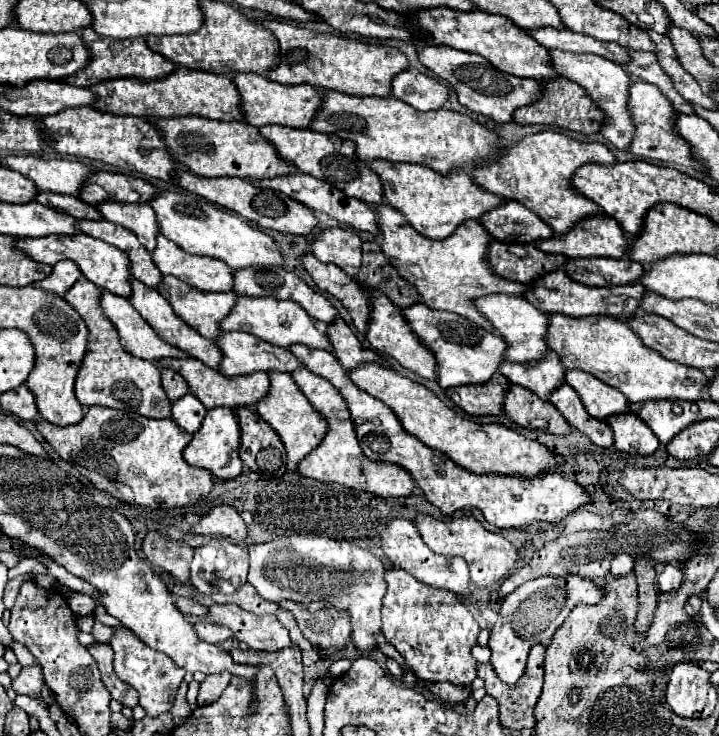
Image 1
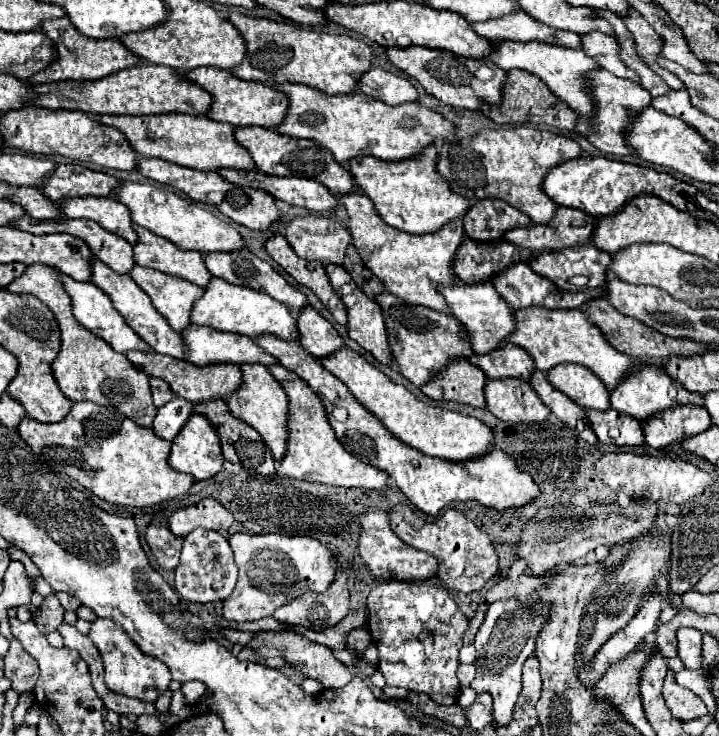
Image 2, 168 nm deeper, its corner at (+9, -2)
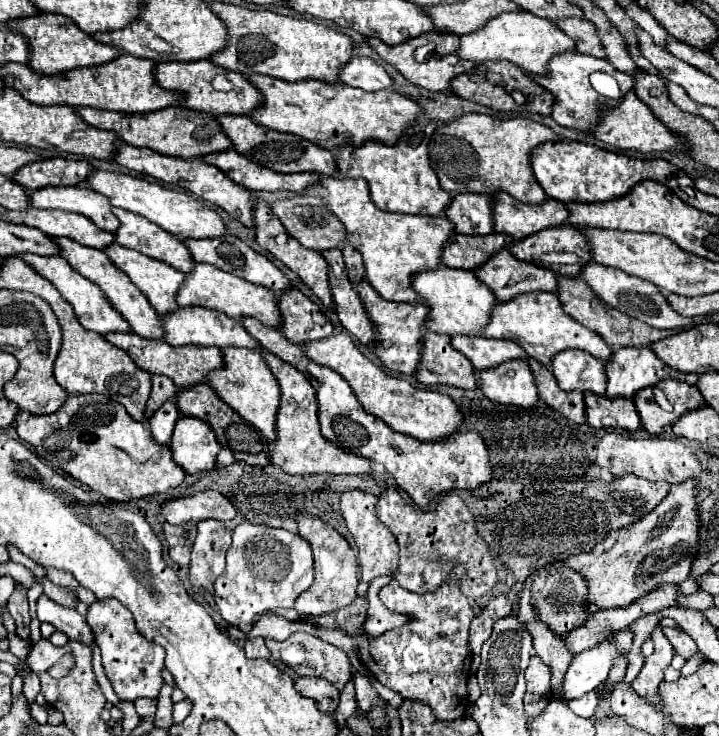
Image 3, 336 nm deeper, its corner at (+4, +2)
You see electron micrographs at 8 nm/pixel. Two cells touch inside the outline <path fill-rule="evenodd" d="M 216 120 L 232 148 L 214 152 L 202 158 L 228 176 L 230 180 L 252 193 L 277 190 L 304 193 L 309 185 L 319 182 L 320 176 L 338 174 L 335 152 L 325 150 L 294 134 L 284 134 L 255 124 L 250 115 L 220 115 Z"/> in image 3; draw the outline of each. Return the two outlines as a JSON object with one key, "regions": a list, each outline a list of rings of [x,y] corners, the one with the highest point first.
{"regions":[[[[220,115],[216,116],[216,120],[225,136],[229,138],[232,148],[255,164],[262,164],[282,174],[302,172],[313,172],[320,176],[338,174],[335,152],[325,150],[314,142],[294,136],[294,134],[284,134],[284,132],[264,128],[260,124],[255,124],[250,115]]],[[[234,148],[208,154],[202,158],[202,161],[219,168],[235,184],[252,191],[252,193],[276,192],[277,190],[304,193],[309,185],[315,185],[320,179],[320,175],[313,172],[294,174],[275,172],[262,164],[255,164],[252,160],[236,152]]]]}

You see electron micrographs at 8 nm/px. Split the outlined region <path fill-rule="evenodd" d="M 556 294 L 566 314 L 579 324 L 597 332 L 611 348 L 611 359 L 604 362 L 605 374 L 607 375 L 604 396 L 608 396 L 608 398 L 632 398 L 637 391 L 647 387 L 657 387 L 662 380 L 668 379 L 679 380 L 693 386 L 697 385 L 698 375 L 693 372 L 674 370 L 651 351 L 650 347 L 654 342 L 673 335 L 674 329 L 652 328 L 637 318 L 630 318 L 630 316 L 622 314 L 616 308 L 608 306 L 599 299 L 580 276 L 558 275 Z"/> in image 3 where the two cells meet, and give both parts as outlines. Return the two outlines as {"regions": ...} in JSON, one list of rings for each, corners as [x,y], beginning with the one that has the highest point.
{"regions":[[[[558,275],[556,294],[564,312],[571,316],[573,320],[579,322],[579,324],[593,330],[593,332],[597,332],[605,340],[605,343],[609,345],[611,351],[618,350],[624,346],[651,347],[654,342],[664,340],[664,338],[668,338],[668,336],[675,333],[674,329],[652,328],[644,322],[641,322],[641,320],[630,318],[630,316],[622,314],[616,308],[608,306],[595,295],[595,292],[589,288],[589,285],[580,276],[570,277]]],[[[624,346],[618,350],[612,350],[611,359],[605,363],[607,375],[606,391],[604,396],[608,398],[632,398],[637,391],[647,387],[657,387],[662,380],[674,379],[693,386],[697,385],[698,375],[693,372],[681,372],[667,366],[648,346],[633,347]]]]}

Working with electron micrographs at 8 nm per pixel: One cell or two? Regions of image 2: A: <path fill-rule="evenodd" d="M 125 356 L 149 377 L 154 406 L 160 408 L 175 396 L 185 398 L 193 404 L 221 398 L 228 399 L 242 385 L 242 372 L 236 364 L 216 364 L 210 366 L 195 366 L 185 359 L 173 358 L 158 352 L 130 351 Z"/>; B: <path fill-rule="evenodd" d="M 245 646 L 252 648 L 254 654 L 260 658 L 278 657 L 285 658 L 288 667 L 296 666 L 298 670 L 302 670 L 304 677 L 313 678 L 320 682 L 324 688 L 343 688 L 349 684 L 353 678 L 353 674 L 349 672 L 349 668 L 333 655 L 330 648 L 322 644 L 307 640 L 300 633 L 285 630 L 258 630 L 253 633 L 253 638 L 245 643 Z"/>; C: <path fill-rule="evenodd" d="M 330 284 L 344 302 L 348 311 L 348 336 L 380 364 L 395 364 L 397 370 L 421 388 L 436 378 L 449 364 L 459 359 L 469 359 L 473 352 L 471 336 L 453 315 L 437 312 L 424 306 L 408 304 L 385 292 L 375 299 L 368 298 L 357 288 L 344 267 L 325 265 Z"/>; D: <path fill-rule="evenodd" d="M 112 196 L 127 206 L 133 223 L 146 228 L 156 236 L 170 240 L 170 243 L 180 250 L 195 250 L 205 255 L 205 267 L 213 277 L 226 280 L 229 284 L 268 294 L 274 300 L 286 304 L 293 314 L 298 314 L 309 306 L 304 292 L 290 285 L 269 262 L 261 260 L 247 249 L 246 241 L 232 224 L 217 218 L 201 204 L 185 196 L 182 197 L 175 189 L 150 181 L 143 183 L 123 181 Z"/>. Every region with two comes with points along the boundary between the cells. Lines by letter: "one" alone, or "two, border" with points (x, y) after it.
A: two, border (149, 377), (154, 376), (163, 379), (175, 395)
B: one
C: two, border (375, 299), (381, 309), (387, 342), (394, 363)
D: two, border (246, 249), (211, 251), (205, 255)

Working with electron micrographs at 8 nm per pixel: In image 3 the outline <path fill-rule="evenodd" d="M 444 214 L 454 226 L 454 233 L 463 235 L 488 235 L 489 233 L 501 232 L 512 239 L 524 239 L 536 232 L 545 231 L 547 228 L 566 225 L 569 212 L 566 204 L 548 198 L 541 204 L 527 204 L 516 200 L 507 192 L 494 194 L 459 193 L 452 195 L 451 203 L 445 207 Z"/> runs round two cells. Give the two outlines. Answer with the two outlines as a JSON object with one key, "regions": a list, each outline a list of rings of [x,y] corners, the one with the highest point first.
{"regions":[[[[501,191],[492,194],[492,216],[495,232],[520,240],[547,228],[566,225],[569,212],[565,203],[553,198],[541,204],[527,204]]],[[[459,193],[452,195],[444,214],[454,226],[454,233],[488,235],[494,231],[492,194]]]]}

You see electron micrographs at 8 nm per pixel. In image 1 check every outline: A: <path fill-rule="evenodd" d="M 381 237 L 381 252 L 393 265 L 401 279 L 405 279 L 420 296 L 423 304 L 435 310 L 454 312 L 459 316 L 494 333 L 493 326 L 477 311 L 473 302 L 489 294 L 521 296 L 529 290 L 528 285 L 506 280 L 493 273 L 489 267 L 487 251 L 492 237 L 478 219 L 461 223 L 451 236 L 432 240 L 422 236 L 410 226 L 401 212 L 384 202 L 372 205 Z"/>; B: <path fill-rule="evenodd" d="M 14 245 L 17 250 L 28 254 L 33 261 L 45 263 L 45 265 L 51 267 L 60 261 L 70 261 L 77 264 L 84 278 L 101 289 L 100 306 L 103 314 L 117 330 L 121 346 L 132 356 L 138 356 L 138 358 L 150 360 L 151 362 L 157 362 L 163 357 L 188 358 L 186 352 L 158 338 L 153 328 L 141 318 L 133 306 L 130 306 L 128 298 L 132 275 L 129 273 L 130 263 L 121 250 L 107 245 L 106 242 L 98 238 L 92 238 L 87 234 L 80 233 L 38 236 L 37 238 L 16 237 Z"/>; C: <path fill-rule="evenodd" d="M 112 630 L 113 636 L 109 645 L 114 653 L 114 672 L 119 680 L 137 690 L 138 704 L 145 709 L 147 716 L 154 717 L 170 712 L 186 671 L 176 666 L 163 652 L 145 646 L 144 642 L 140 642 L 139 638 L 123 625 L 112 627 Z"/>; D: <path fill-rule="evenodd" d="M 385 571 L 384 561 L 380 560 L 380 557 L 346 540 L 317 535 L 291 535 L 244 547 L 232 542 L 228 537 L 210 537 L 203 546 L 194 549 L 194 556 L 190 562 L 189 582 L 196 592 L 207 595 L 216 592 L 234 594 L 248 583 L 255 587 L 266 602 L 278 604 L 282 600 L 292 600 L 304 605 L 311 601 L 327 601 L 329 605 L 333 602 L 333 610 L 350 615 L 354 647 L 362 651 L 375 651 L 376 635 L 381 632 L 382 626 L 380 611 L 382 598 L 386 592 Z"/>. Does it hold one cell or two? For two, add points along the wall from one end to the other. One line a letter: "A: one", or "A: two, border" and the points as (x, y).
A: one
B: two, border (101, 289), (107, 289), (127, 299)
C: one
D: two, border (246, 547), (249, 560), (247, 582)

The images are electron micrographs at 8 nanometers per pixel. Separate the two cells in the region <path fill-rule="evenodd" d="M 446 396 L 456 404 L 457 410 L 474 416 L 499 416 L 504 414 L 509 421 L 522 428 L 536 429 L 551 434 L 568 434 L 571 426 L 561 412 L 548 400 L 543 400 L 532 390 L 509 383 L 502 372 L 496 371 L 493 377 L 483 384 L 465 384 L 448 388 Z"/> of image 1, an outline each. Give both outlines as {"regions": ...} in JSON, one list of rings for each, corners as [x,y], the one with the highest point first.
{"regions":[[[[496,371],[493,377],[483,384],[455,386],[455,388],[448,388],[445,394],[456,404],[457,410],[464,411],[468,415],[499,416],[503,414],[503,401],[509,384],[509,380],[503,376],[502,372]]],[[[510,383],[507,391],[505,391],[503,414],[509,421],[518,424],[519,427],[550,432],[551,434],[565,435],[572,428],[569,422],[565,420],[565,417],[562,416],[561,412],[555,406],[552,406],[551,402],[539,398],[532,390],[522,388],[517,384]]]]}

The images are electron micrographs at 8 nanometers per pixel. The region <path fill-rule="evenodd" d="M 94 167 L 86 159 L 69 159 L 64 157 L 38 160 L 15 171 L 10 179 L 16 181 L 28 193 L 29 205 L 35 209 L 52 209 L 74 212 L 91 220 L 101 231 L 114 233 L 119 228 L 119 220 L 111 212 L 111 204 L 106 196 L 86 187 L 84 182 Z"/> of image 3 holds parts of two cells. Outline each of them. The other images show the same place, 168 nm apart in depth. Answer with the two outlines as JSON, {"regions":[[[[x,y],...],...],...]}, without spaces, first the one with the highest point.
{"regions":[[[[59,156],[25,165],[10,179],[28,192],[50,186],[80,186],[92,171],[94,167],[85,158],[78,160]]],[[[50,186],[28,191],[29,205],[35,209],[52,209],[74,212],[91,220],[101,231],[114,233],[119,220],[111,212],[106,196],[95,190],[80,186]]]]}

